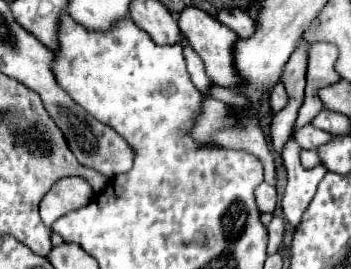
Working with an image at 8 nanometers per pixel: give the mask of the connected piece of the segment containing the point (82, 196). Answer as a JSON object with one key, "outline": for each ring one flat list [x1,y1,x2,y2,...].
{"outline":[[81,177,59,179,55,185,51,185,51,189,45,193,39,205,41,219,47,227,51,227,55,219,89,203,91,197,93,197,93,189,85,179]]}

